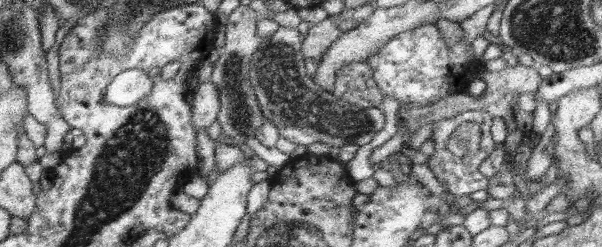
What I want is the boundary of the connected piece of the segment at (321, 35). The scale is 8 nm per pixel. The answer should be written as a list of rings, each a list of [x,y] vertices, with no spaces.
[[[332,16],[313,24],[308,35],[303,38],[302,55],[304,55],[304,59],[314,58],[314,61],[320,61],[330,45],[343,34],[342,30],[336,27],[336,23],[338,24],[341,17]]]

